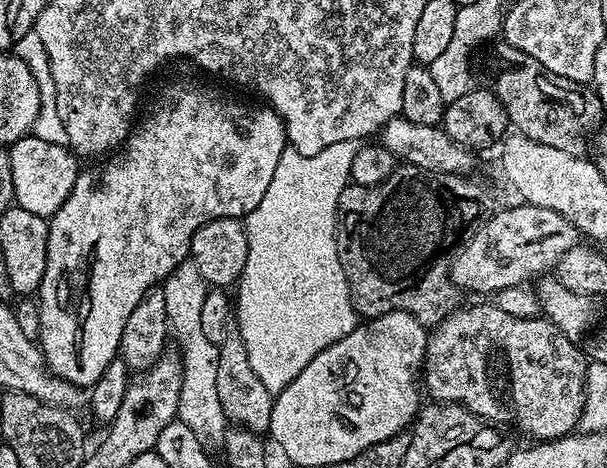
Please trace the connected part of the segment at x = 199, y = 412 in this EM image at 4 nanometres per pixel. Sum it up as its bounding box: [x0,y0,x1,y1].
[161,260,229,447]

